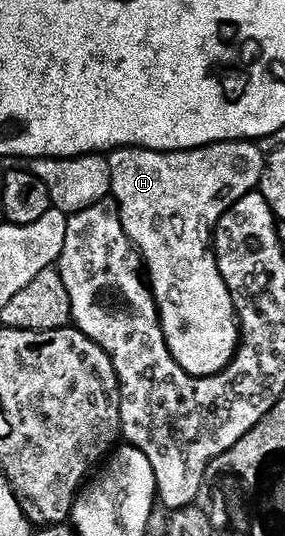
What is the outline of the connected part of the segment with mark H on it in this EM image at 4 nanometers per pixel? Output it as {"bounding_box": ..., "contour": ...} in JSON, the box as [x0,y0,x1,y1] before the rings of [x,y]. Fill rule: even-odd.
{"bounding_box":[109,140,266,377],"contour":[[[253,140],[245,141],[217,141],[214,145],[202,145],[198,149],[180,149],[177,151],[163,151],[161,149],[115,149],[109,154],[110,170],[112,171],[112,187],[110,188],[112,199],[118,204],[118,214],[122,220],[124,231],[130,242],[138,250],[141,260],[144,262],[145,272],[148,274],[148,284],[154,294],[154,302],[158,305],[158,318],[164,331],[166,346],[176,363],[190,377],[217,377],[230,366],[234,360],[240,344],[240,322],[238,310],[234,308],[234,297],[228,291],[228,287],[222,278],[222,267],[219,258],[214,252],[212,244],[214,240],[214,228],[218,220],[244,195],[255,192],[262,184],[262,172],[266,166],[266,157],[257,149]]]}

